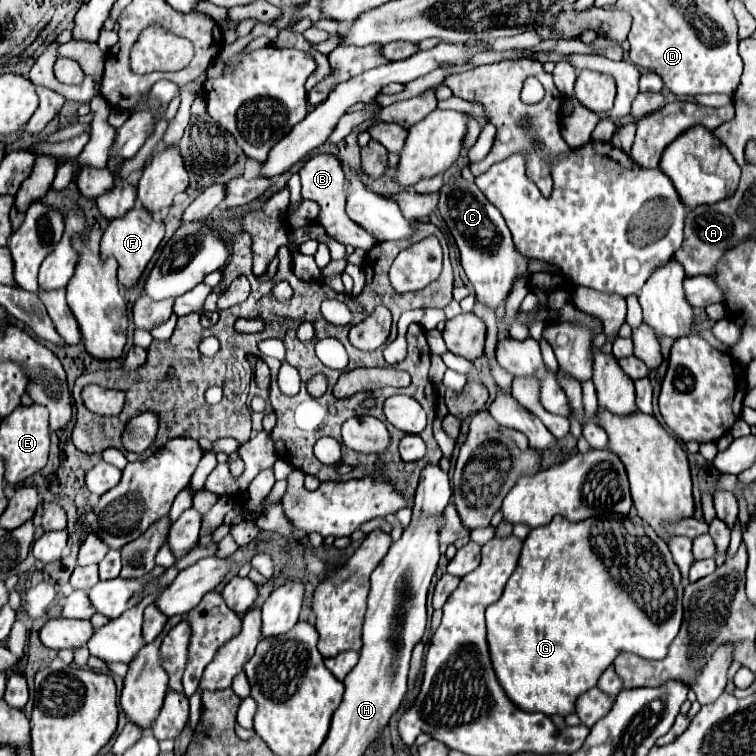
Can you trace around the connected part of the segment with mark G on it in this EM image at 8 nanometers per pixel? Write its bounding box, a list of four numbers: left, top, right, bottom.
[485,516,682,716]

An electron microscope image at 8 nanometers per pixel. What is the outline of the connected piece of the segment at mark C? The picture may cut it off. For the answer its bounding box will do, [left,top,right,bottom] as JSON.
[439,176,519,310]

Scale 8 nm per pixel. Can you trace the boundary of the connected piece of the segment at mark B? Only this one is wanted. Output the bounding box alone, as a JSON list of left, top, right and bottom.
[299,154,377,250]

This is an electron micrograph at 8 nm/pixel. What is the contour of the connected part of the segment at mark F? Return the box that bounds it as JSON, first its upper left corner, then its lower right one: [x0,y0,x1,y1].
[101,204,165,288]

